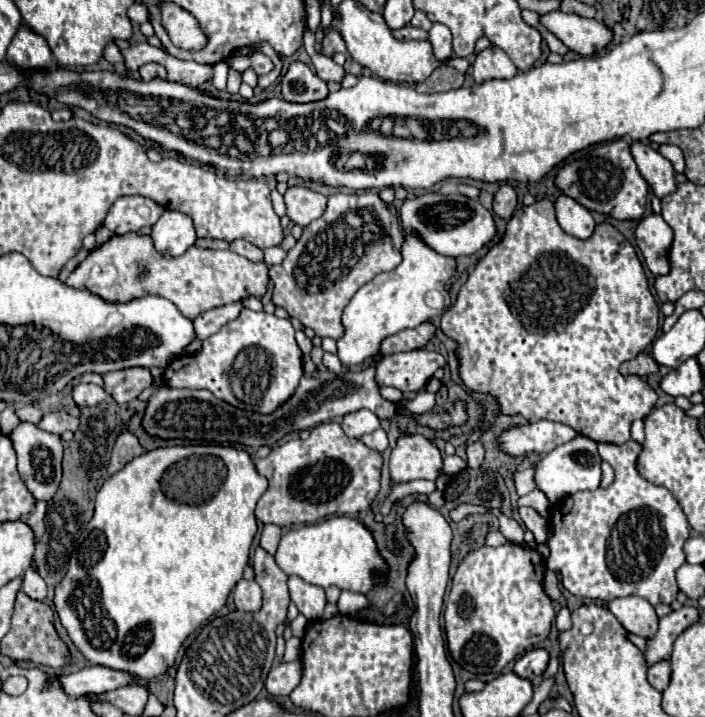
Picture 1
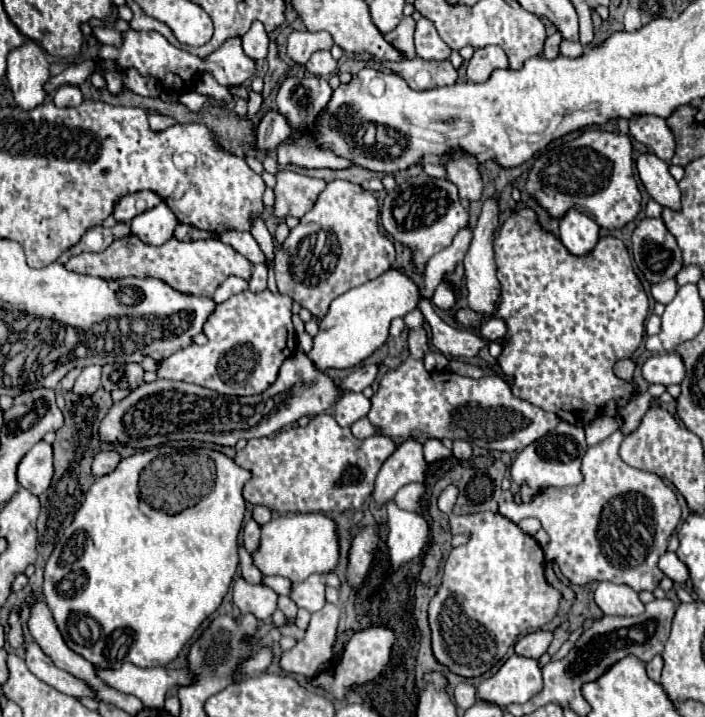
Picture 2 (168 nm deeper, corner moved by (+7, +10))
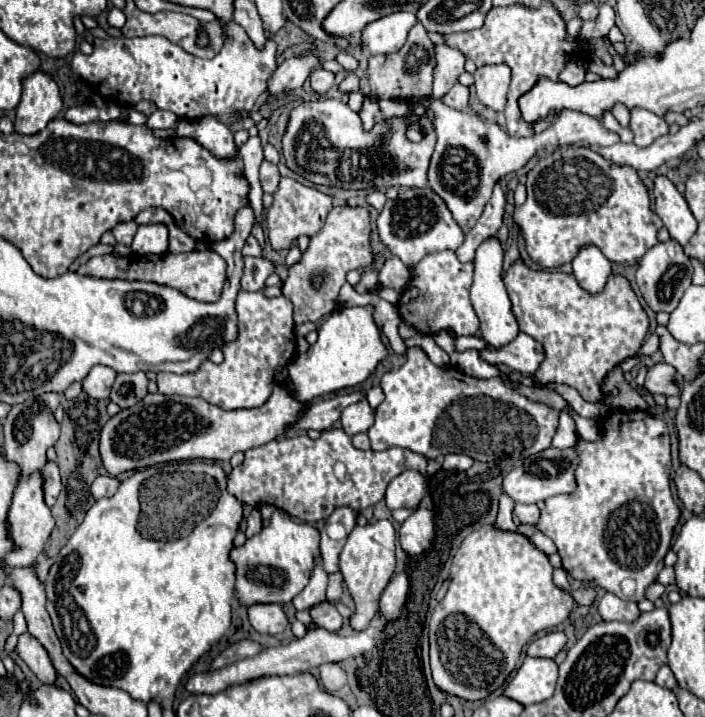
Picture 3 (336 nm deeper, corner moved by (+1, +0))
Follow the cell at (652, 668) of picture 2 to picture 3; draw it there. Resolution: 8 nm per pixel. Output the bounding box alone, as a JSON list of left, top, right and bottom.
[655,666,677,690]

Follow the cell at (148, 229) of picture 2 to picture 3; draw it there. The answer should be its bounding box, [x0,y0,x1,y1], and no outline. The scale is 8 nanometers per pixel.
[131,224,167,254]

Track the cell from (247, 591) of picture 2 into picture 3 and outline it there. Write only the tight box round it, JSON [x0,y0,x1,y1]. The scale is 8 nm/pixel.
[249,604,289,634]

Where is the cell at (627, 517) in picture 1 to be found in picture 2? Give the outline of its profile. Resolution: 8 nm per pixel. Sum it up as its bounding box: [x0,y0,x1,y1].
[499,430,681,592]

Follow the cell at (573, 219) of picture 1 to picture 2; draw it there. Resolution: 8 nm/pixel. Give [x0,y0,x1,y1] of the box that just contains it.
[559,210,599,256]

